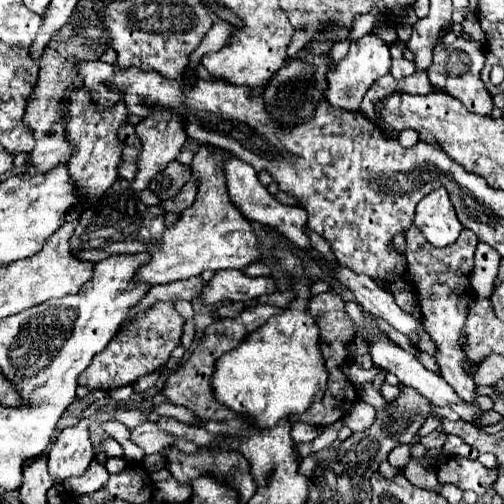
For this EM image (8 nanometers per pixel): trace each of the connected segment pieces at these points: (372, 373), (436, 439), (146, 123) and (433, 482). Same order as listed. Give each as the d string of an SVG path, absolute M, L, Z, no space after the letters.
M345 364L342 368L343 373L347 374L347 378L353 382L353 384L361 384L364 382L373 382L374 378L377 374L381 374L383 372L383 368L379 366L373 366L373 368L369 368L369 370L360 369L356 364Z
M433 430L429 436L425 436L423 440L421 440L421 444L427 448L427 450L441 450L443 446L445 446L445 442L447 442L447 432L441 432L441 430Z
M151 114L135 124L135 134L141 140L137 174L129 182L135 194L143 192L153 176L163 170L171 160L181 152L181 146L187 142L185 130L181 130L181 120L173 114Z
M411 458L409 464L403 468L403 474L411 484L415 484L419 488L427 488L427 490L435 490L435 492L439 492L439 488L441 488L437 482L435 470L423 458Z

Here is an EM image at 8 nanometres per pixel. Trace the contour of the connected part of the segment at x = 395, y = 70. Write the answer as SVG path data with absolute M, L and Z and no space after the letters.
M395 58L393 60L393 66L391 66L393 78L401 80L405 76L411 76L413 72L415 72L415 62L413 60L407 60L407 58Z

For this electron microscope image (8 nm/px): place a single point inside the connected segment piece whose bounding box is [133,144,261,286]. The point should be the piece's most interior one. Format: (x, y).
(211, 234)

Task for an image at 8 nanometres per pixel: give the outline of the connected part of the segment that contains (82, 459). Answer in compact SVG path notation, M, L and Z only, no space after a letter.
M81 420L79 424L61 430L55 444L51 446L47 456L49 474L59 480L81 476L93 458L95 446L89 440L89 422Z

